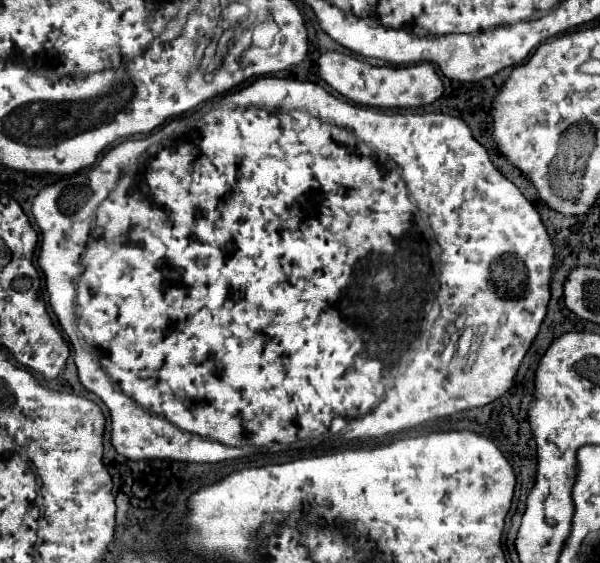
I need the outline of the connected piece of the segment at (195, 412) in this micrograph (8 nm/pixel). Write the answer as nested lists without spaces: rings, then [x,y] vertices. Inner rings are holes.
[[[267,76],[267,78],[257,78],[253,84],[245,86],[243,90],[239,90],[239,92],[235,92],[235,94],[229,94],[229,96],[223,96],[223,98],[217,98],[217,100],[213,100],[213,102],[201,106],[197,112],[191,112],[191,114],[183,116],[181,120],[175,120],[175,122],[171,122],[171,124],[159,128],[155,134],[149,136],[149,140],[151,140],[151,148],[147,148],[147,152],[139,152],[139,139],[125,140],[125,142],[117,144],[115,148],[111,148],[111,150],[103,156],[103,160],[101,160],[97,166],[93,166],[93,168],[89,168],[89,170],[85,170],[85,172],[79,172],[79,174],[75,174],[73,178],[65,178],[65,180],[59,180],[59,182],[51,184],[51,186],[45,186],[45,188],[37,194],[37,198],[33,200],[33,216],[35,216],[35,222],[37,222],[39,230],[41,230],[38,265],[40,269],[43,270],[43,274],[45,274],[45,284],[47,284],[47,292],[49,292],[49,304],[51,304],[51,308],[55,310],[61,328],[63,328],[65,332],[71,332],[68,333],[67,338],[69,339],[70,345],[73,347],[73,355],[75,357],[75,364],[77,364],[77,370],[79,370],[79,380],[81,380],[81,384],[83,384],[89,392],[97,394],[97,396],[105,402],[105,406],[109,408],[109,412],[111,412],[111,428],[113,428],[113,430],[111,430],[111,444],[115,446],[115,450],[117,450],[121,456],[125,456],[125,458],[129,458],[129,460],[153,460],[153,458],[165,460],[165,458],[167,458],[167,460],[179,460],[179,462],[197,464],[220,463],[226,460],[248,456],[247,447],[238,448],[230,446],[245,446],[245,444],[253,444],[253,446],[269,446],[269,444],[273,444],[273,442],[285,442],[285,444],[289,444],[289,442],[297,442],[297,440],[305,440],[305,438],[313,438],[313,436],[327,434],[327,432],[329,432],[327,424],[331,424],[335,418],[345,418],[345,420],[347,420],[347,414],[353,412],[353,410],[355,410],[359,416],[361,416],[361,414],[365,414],[365,416],[359,418],[359,420],[353,420],[353,422],[347,426],[347,433],[344,434],[345,439],[377,438],[377,436],[395,434],[395,432],[401,432],[401,430],[407,430],[407,428],[415,428],[415,426],[419,426],[419,424],[423,424],[423,422],[427,422],[427,420],[445,418],[445,416],[451,416],[451,414],[455,414],[455,412],[461,412],[461,410],[467,410],[467,408],[473,408],[473,406],[485,406],[485,404],[497,400],[499,396],[503,396],[503,394],[513,386],[513,378],[515,378],[515,374],[517,374],[517,368],[519,368],[523,356],[527,354],[527,350],[529,350],[533,338],[535,338],[537,332],[539,332],[539,326],[541,326],[541,322],[543,322],[543,318],[545,318],[545,314],[547,314],[547,302],[549,302],[549,298],[551,298],[549,284],[551,284],[551,270],[553,270],[553,262],[555,262],[555,248],[553,248],[553,244],[551,244],[551,240],[549,240],[549,236],[547,236],[547,230],[545,230],[545,226],[543,226],[543,222],[541,222],[541,218],[539,218],[539,212],[537,212],[537,210],[533,208],[533,204],[531,204],[531,202],[519,192],[519,188],[517,188],[515,184],[511,184],[511,182],[509,182],[509,180],[507,180],[507,178],[505,178],[505,176],[503,176],[503,174],[491,164],[487,150],[485,150],[485,148],[483,148],[483,146],[471,136],[471,130],[469,130],[467,124],[463,124],[463,120],[453,118],[453,116],[447,116],[447,114],[435,114],[435,112],[429,112],[429,114],[411,114],[411,112],[385,114],[383,110],[375,110],[375,108],[369,108],[369,106],[366,107],[352,104],[353,102],[349,102],[349,100],[335,98],[335,96],[333,96],[331,92],[327,92],[323,86],[313,84],[313,82],[299,82],[299,80],[291,80],[291,78],[271,78],[271,76]],[[367,146],[375,148],[377,152],[387,152],[387,154],[389,154],[399,166],[397,166],[393,160],[388,158],[387,155],[383,158],[382,154],[377,154],[375,150],[371,150],[371,148],[367,148]],[[131,164],[133,164],[133,166],[121,176],[124,170]],[[414,221],[423,236],[426,236],[426,233],[434,233],[434,240],[432,241],[436,243],[429,243],[432,241],[427,240],[429,245],[429,256],[427,256],[427,258],[413,258],[413,254],[417,254],[417,250],[421,250],[421,248],[417,248],[417,246],[421,246],[421,244],[417,244],[417,242],[409,242],[409,230],[413,228],[412,222]],[[81,252],[83,252],[83,260],[81,260],[81,264],[83,264],[83,276],[81,276],[81,280],[79,280],[79,256],[81,256]],[[355,266],[369,266],[369,270],[367,270],[367,278],[369,278],[367,284],[369,284],[369,286],[359,288],[359,282],[355,282]],[[383,268],[387,268],[387,270],[389,270],[389,268],[395,268],[395,286],[383,286],[381,282],[375,282],[375,280],[379,280],[379,278],[375,278],[377,272],[383,270]],[[75,288],[77,288],[77,324],[75,324]],[[459,316],[465,318],[465,324],[463,324],[463,322],[451,324],[451,322],[455,322]],[[387,342],[401,342],[400,376],[395,378],[395,384],[393,384],[393,388],[389,388],[389,390],[387,390],[387,376],[389,376],[389,370],[391,370],[391,360],[389,360],[389,348],[387,348]]]

